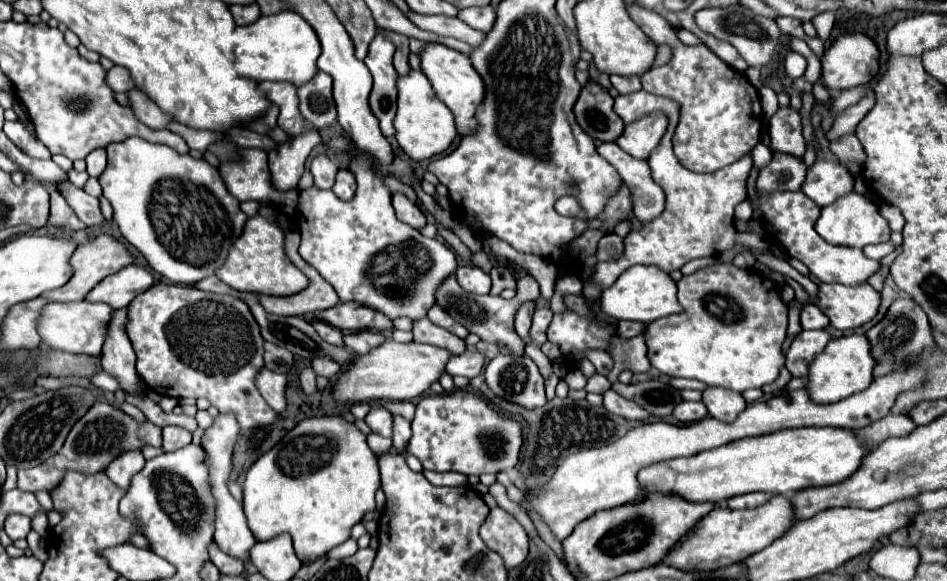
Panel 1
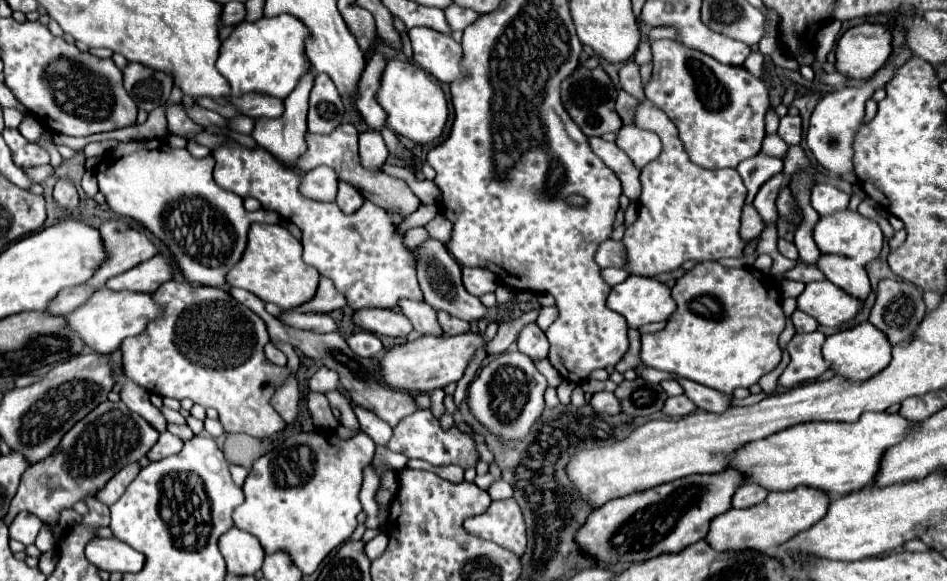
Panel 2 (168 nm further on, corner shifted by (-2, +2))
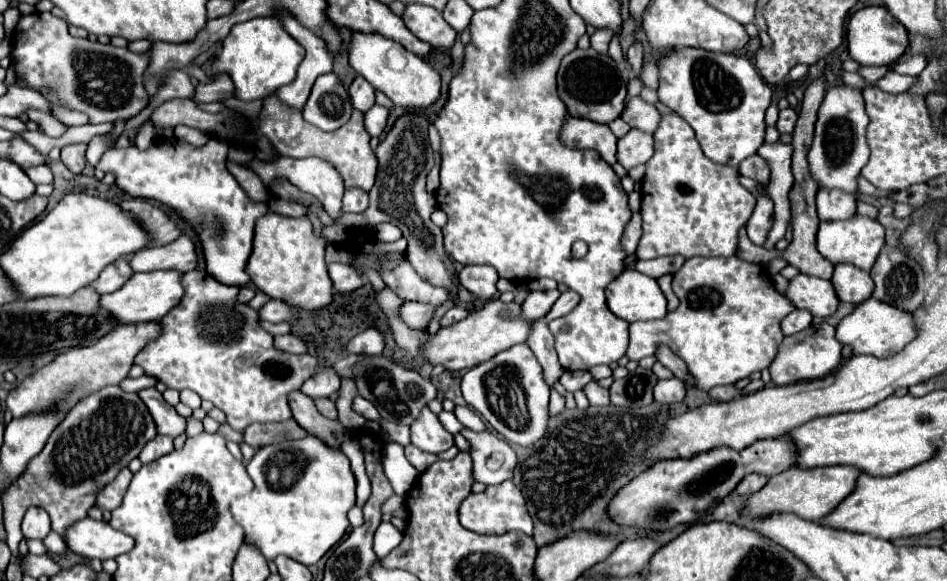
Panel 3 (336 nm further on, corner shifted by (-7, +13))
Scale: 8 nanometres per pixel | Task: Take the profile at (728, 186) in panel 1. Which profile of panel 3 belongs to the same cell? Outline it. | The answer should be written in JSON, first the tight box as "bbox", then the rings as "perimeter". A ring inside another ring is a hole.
{"bbox":[638,113,756,259],"perimeter":[[[676,113],[662,115],[660,127],[654,133],[654,155],[646,163],[646,175],[642,179],[642,239],[638,243],[638,259],[656,259],[664,255],[682,255],[684,259],[702,257],[728,257],[736,253],[738,231],[746,225],[754,211],[756,197],[738,183],[738,169],[728,165],[718,165],[710,161],[696,137],[692,127]]]}

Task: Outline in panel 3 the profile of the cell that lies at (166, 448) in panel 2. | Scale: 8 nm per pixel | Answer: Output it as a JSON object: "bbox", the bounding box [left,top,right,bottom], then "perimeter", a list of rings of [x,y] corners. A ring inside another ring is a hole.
{"bbox":[138,435,174,465],"perimeter":[[[158,435],[154,437],[152,441],[146,443],[146,447],[142,449],[142,453],[138,455],[138,459],[142,461],[142,465],[148,465],[156,459],[160,459],[162,455],[168,455],[172,449],[174,449],[174,439],[172,437],[164,437],[164,435]]]}

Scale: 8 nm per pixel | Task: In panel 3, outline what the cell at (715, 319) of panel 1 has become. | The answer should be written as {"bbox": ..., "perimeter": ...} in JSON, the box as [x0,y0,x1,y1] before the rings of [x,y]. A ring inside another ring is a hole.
{"bbox":[626,257,792,391],"perimeter":[[[692,257],[686,259],[680,271],[674,273],[672,289],[676,291],[680,305],[670,311],[660,321],[632,323],[630,325],[630,345],[626,357],[630,361],[640,361],[646,355],[654,355],[660,343],[668,345],[680,359],[686,361],[688,373],[694,379],[694,385],[702,391],[710,391],[716,385],[734,385],[736,381],[748,377],[754,371],[766,369],[774,355],[776,347],[784,339],[780,333],[780,321],[792,311],[790,301],[780,295],[772,281],[768,279],[766,267],[742,261],[740,257]]]}

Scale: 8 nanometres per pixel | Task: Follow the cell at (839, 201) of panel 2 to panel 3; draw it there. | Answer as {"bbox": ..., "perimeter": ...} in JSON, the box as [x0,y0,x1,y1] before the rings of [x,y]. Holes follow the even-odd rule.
{"bbox":[816,189,856,221],"perimeter":[[[820,189],[816,195],[820,221],[844,221],[856,213],[856,197],[840,193],[838,189]]]}

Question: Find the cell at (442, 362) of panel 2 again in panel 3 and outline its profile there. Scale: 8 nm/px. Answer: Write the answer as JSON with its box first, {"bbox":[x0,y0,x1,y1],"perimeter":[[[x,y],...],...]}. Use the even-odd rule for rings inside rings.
{"bbox":[422,299,532,371],"perimeter":[[[490,299],[482,309],[470,313],[466,319],[462,319],[450,327],[442,327],[432,339],[428,339],[428,343],[422,345],[424,363],[442,365],[448,371],[470,369],[474,365],[488,361],[490,357],[494,357],[496,353],[500,353],[512,345],[526,343],[532,323],[524,321],[520,317],[520,311],[522,311],[520,305],[514,301],[502,303],[500,299]]]}

